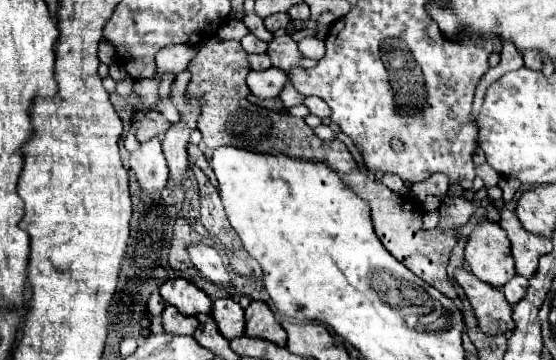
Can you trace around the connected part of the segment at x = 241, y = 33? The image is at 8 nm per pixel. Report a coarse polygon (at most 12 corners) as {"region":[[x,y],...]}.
{"region":[[230,20],[218,31],[224,40],[240,41],[249,31],[243,21]]}

